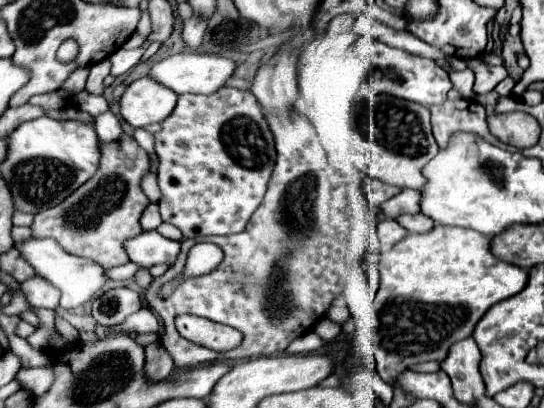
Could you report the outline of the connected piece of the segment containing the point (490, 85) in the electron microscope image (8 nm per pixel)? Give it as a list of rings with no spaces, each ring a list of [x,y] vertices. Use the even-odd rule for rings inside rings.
[[[476,58],[470,60],[470,68],[476,72],[476,82],[474,82],[474,94],[488,94],[492,92],[500,80],[508,76],[504,66],[484,66]]]

